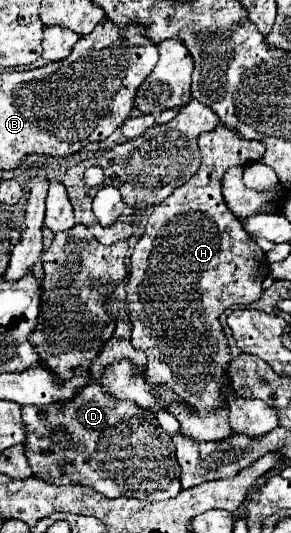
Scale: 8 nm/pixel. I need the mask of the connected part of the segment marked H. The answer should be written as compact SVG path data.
M225 125L215 127L211 133L201 133L197 143L201 149L199 171L185 185L177 187L163 203L155 205L145 233L133 249L131 275L125 285L127 315L133 325L131 343L135 349L145 351L147 355L145 375L149 383L167 385L197 409L197 413L189 413L189 409L181 409L179 405L169 407L169 413L173 413L181 423L181 433L193 437L195 441L223 441L229 439L231 427L227 417L229 411L227 405L221 403L219 389L227 379L227 363L231 361L231 353L227 337L221 335L219 315L231 305L249 305L259 301L263 293L261 281L269 275L269 265L265 253L245 233L241 219L235 217L225 205L221 179L229 167L247 167L261 161L265 147L261 141L245 141L245 137Z

